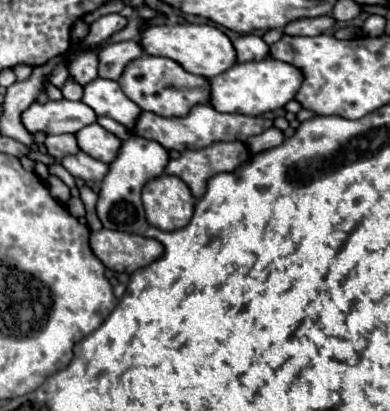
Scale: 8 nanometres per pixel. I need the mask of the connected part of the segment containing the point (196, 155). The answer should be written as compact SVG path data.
M215 142L203 150L185 150L165 168L167 174L179 176L195 198L205 194L207 180L219 172L231 172L249 158L243 142Z

